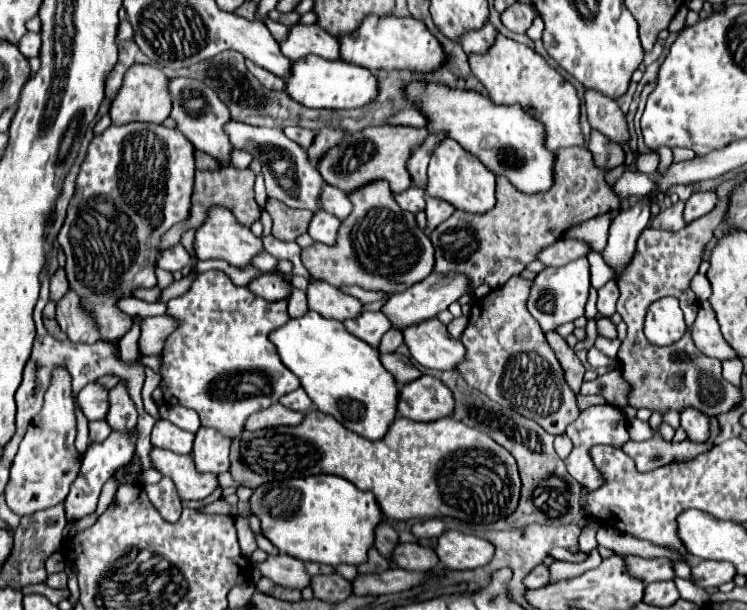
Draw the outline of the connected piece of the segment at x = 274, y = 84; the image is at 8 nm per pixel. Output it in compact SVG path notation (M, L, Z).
M246 60L246 66L248 66L248 70L250 70L268 90L276 90L276 92L284 90L284 80L282 80L282 78L278 78L278 76L274 76L272 72L268 72L268 70L256 66L254 62L248 62L248 60Z

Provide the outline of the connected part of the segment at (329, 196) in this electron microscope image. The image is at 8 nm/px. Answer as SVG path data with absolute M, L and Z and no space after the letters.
M324 184L324 210L330 214L336 214L338 220L344 220L350 216L352 212L352 202L348 198L348 194L344 194L342 190L336 190L334 186Z

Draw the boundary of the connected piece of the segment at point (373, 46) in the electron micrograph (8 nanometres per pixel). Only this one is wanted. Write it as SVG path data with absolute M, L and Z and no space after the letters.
M368 14L360 26L350 34L340 34L340 60L352 62L356 66L364 66L368 70L434 70L444 62L444 50L440 50L440 42L430 34L424 22L416 22L414 18L396 18L396 16L376 16Z

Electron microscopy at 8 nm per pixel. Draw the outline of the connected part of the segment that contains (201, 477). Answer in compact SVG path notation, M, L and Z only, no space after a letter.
M152 448L150 452L154 468L174 480L182 500L204 500L218 488L218 474L202 474L196 470L192 456L172 454L170 450Z

